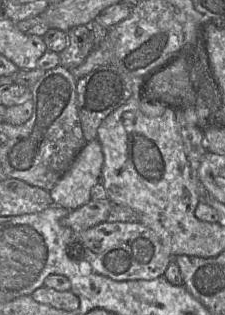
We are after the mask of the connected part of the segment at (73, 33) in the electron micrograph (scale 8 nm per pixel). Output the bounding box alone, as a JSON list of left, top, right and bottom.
[59,25,93,69]

